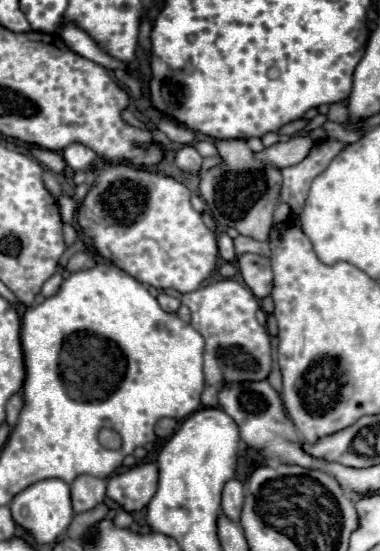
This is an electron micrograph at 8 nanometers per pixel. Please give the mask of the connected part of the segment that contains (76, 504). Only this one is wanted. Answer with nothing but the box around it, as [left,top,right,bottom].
[70,476,106,512]

